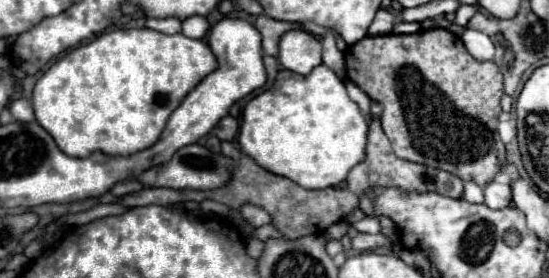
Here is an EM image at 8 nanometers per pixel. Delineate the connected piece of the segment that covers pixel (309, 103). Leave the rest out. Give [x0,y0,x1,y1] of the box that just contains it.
[237,64,367,190]

